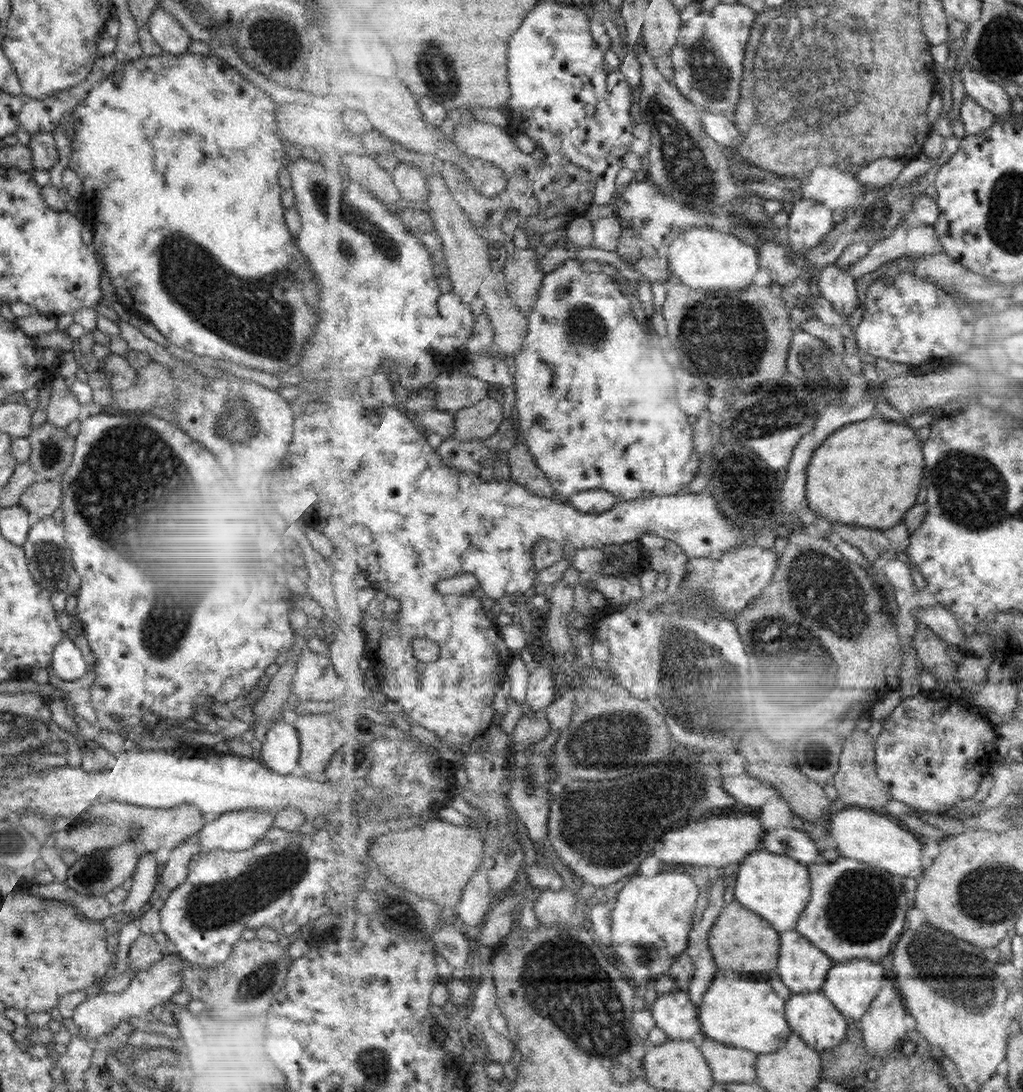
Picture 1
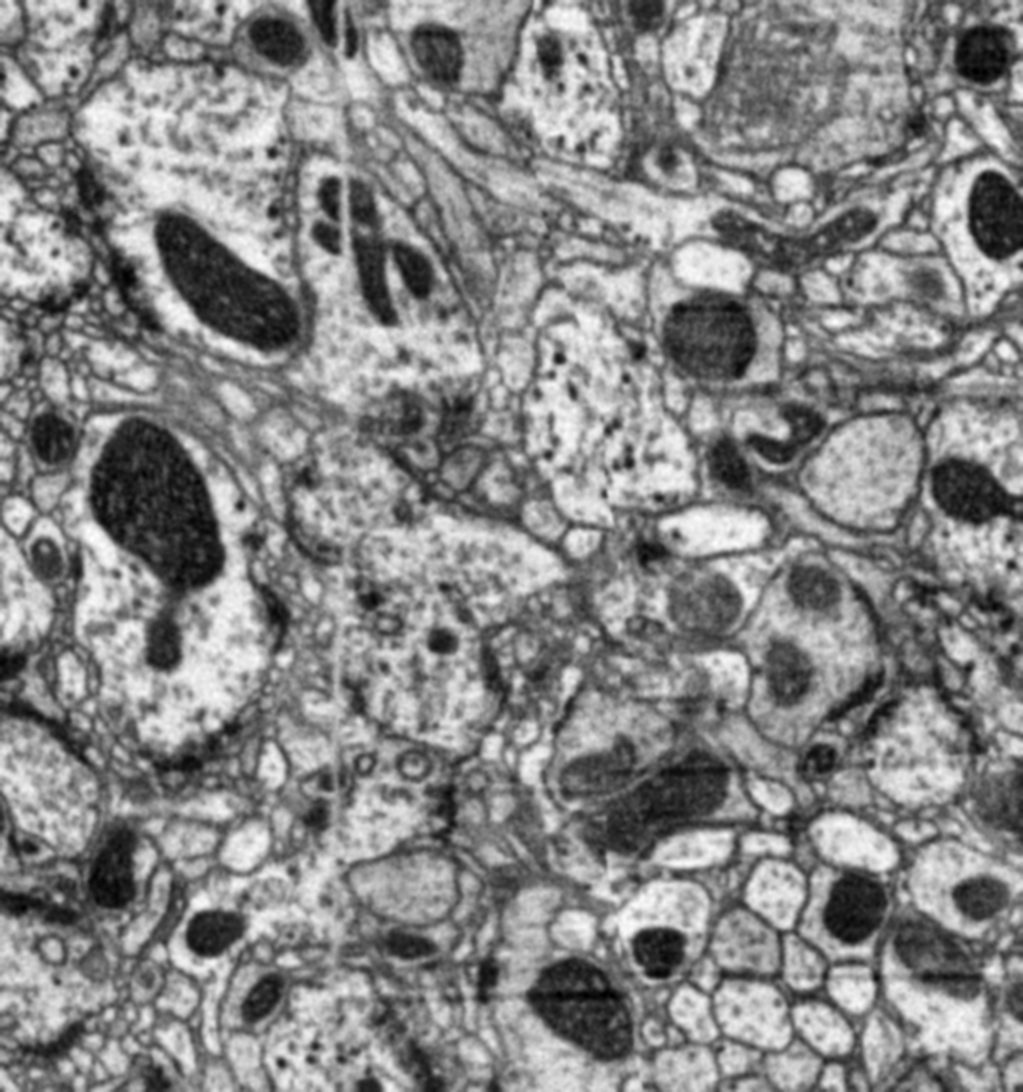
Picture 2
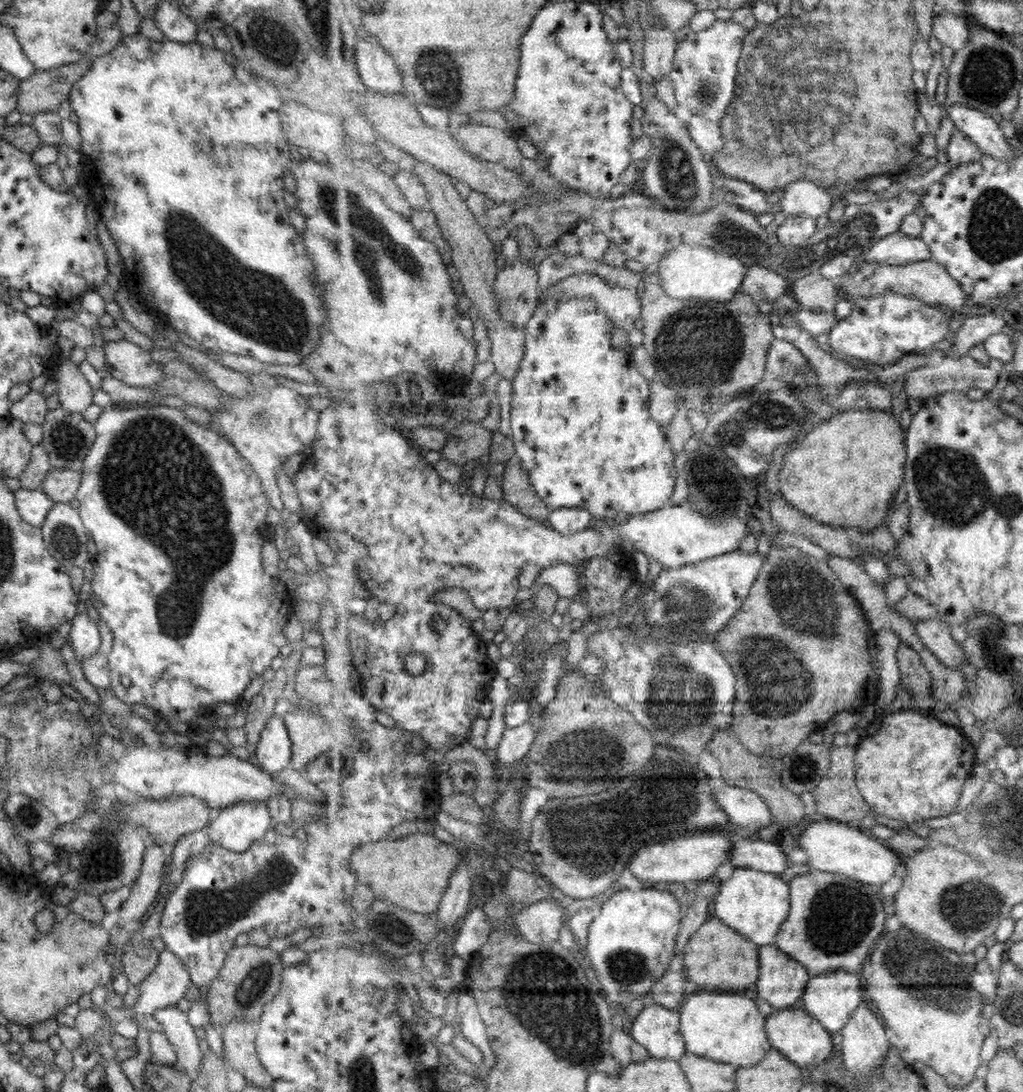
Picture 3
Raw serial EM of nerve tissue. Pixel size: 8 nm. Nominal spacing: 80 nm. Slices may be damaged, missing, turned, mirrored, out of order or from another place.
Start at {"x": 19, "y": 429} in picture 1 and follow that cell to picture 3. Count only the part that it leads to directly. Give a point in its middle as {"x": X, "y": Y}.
{"x": 32, "y": 410}

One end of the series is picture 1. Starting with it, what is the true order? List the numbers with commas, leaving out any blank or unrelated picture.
1, 3, 2

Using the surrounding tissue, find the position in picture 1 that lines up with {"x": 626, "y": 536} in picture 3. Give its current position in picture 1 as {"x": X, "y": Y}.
{"x": 648, "y": 521}

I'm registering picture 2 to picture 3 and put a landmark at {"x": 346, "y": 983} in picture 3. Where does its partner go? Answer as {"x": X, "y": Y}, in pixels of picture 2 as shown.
{"x": 348, "y": 999}

